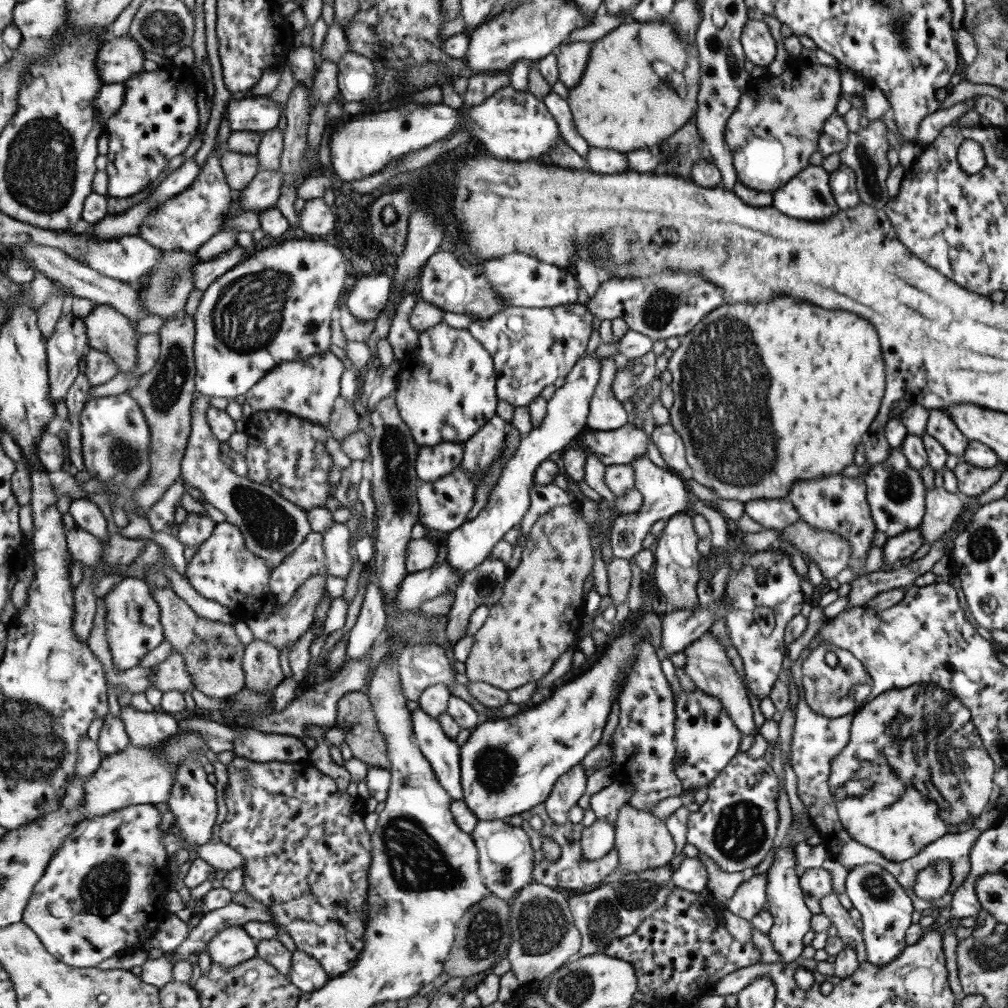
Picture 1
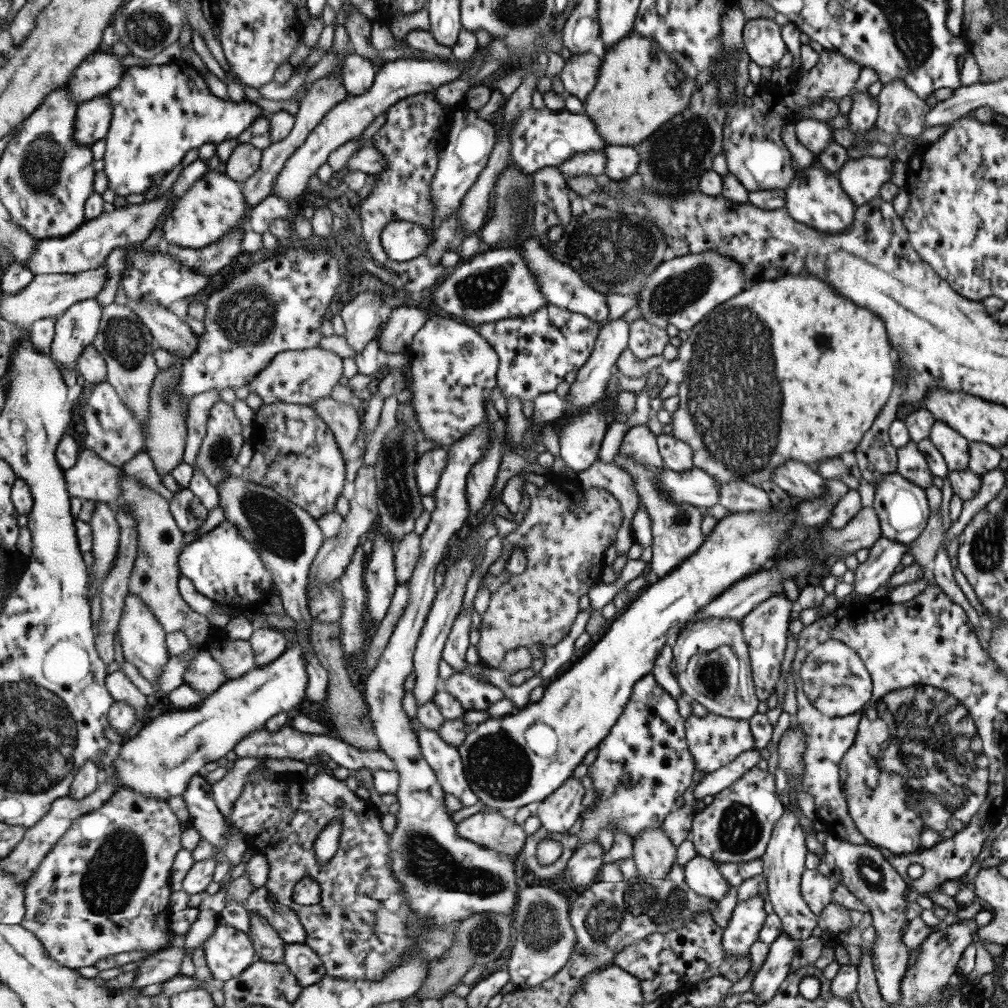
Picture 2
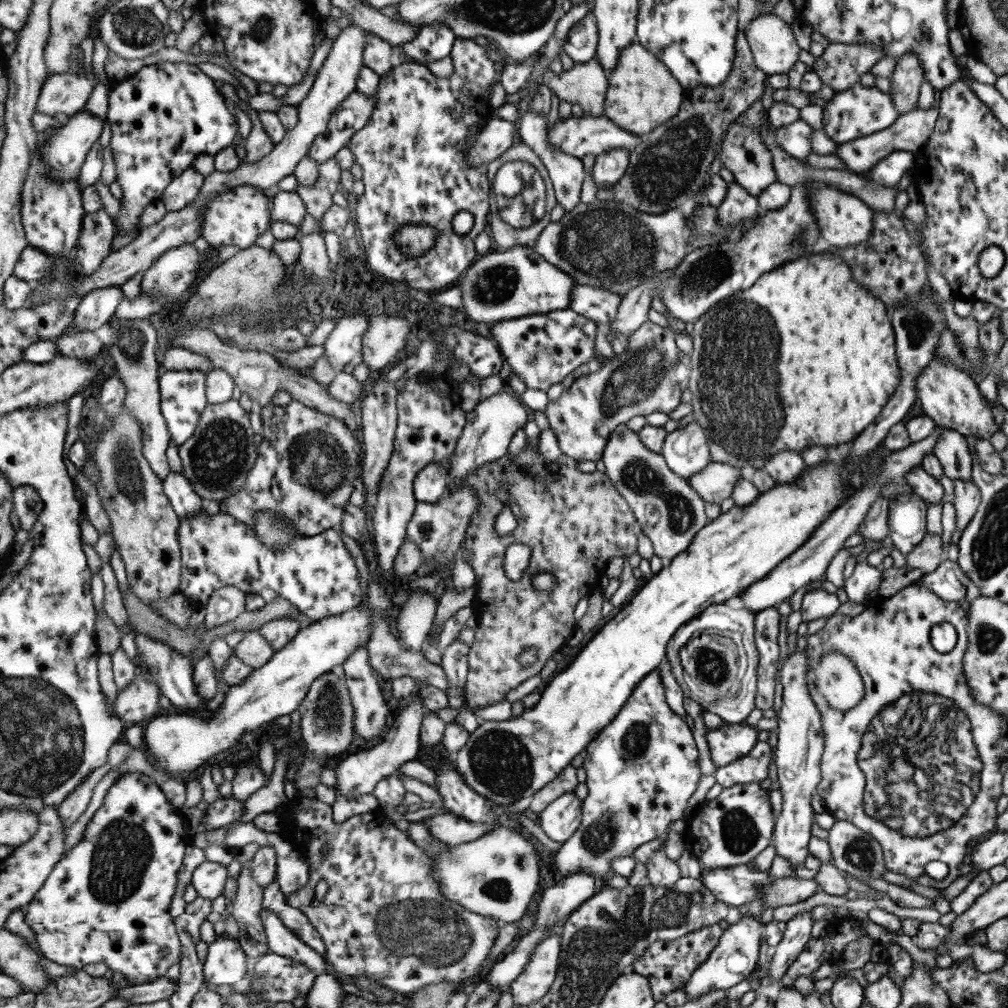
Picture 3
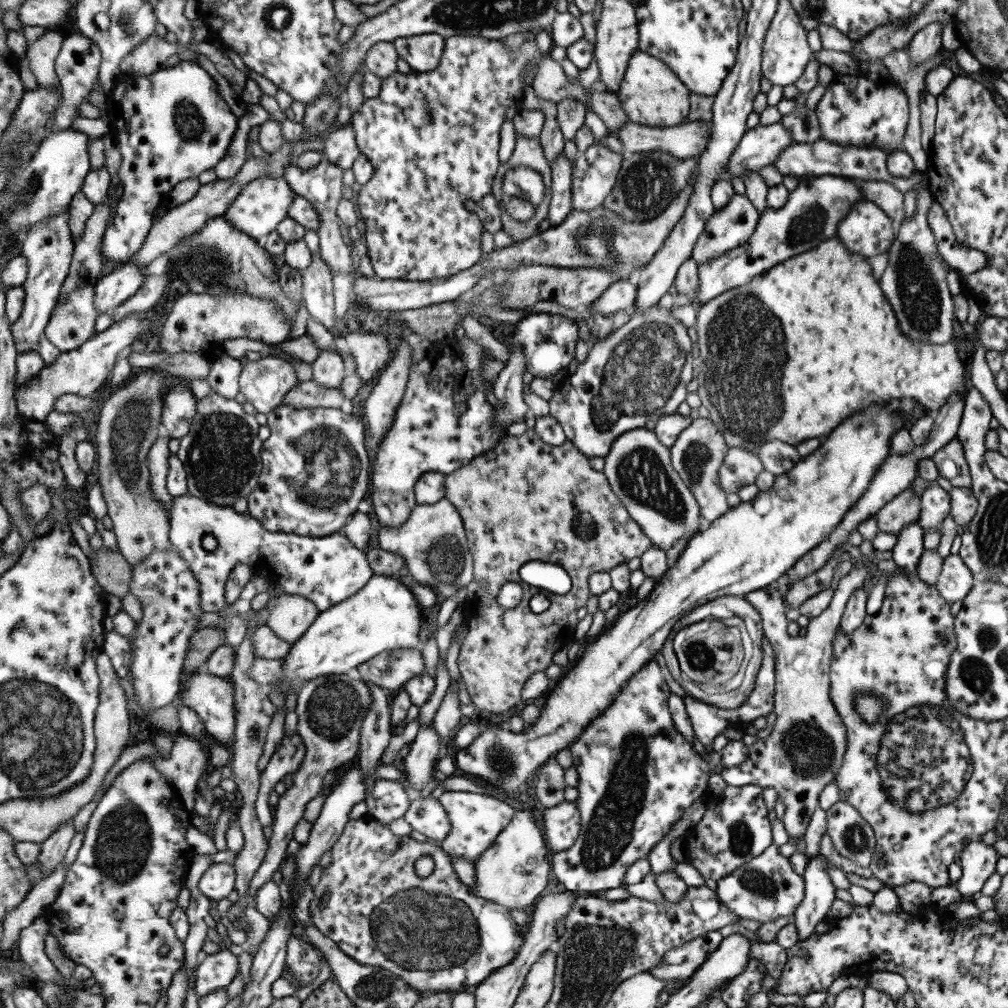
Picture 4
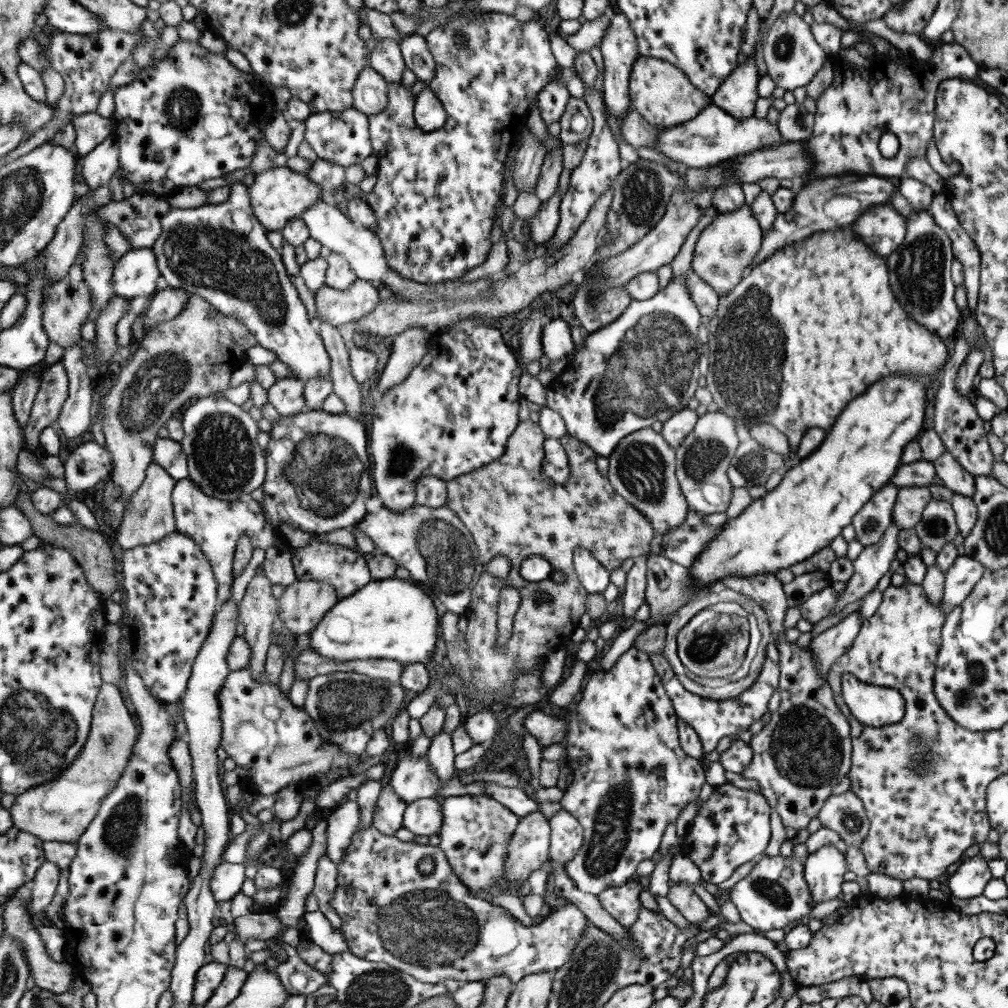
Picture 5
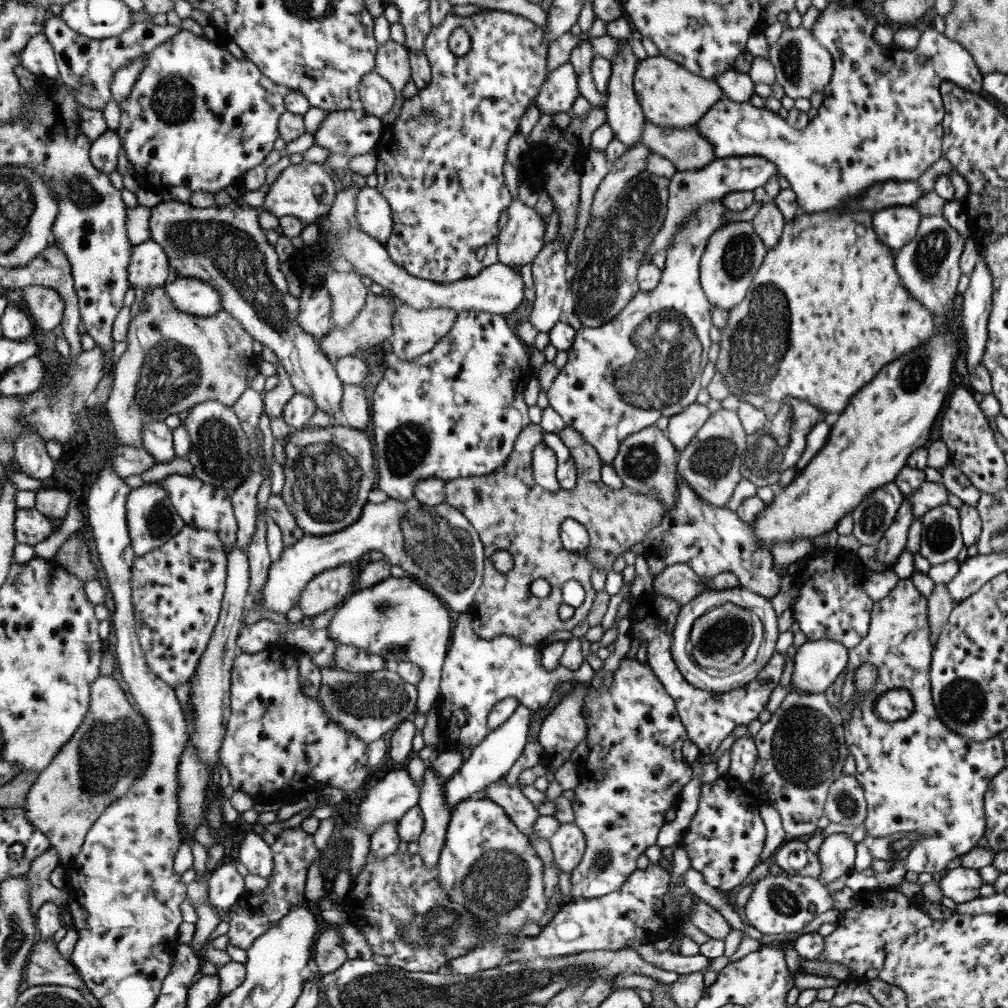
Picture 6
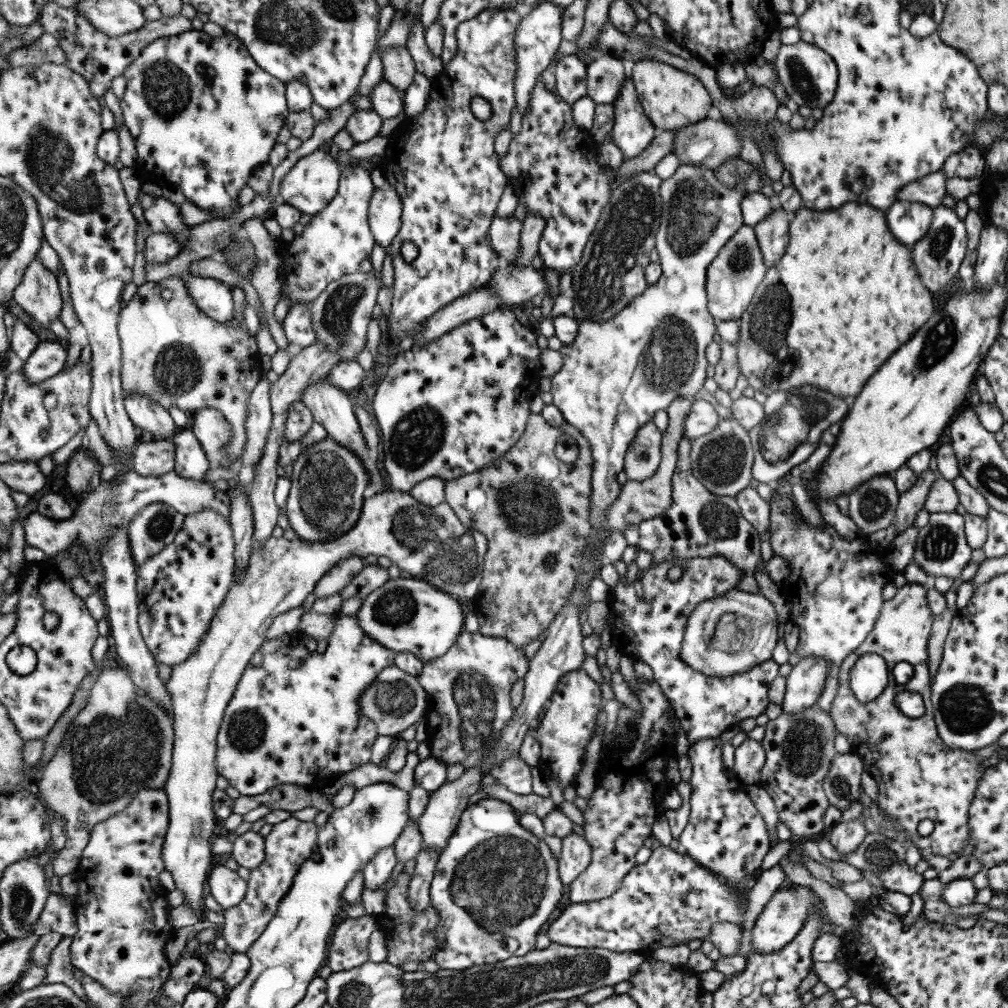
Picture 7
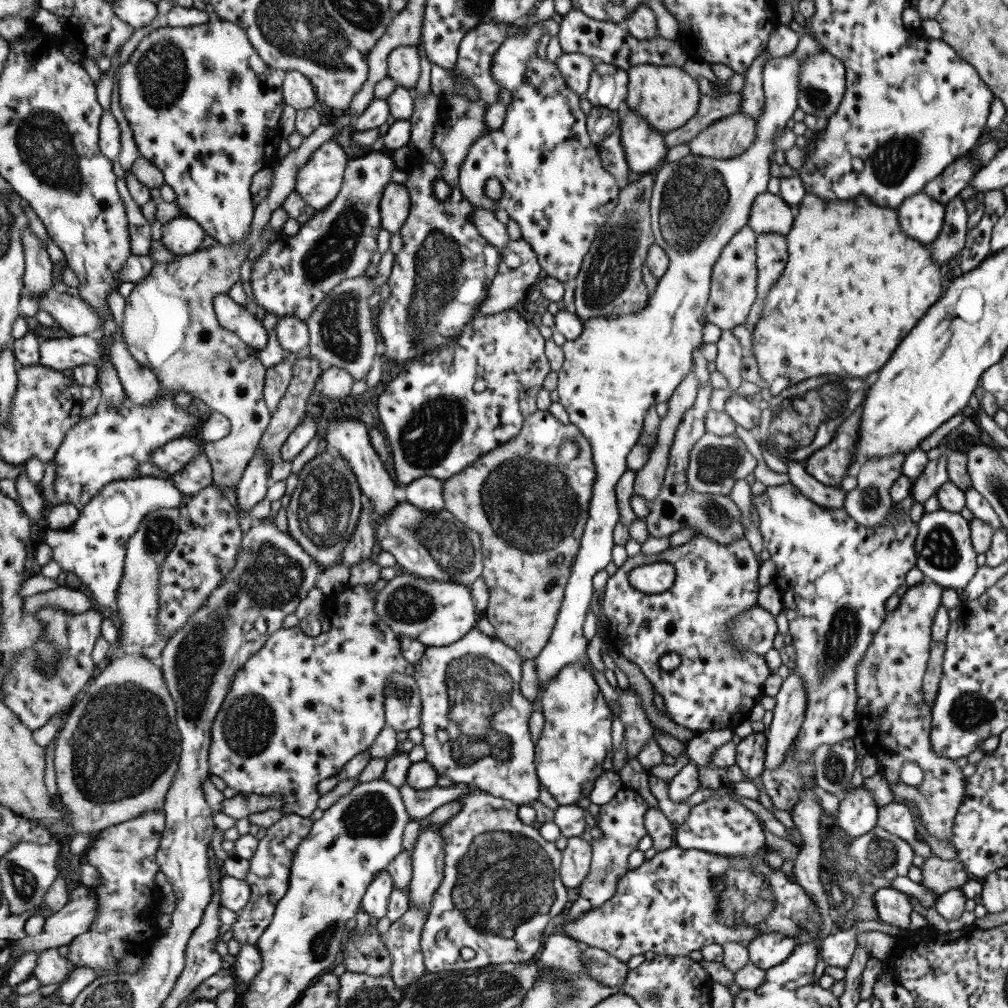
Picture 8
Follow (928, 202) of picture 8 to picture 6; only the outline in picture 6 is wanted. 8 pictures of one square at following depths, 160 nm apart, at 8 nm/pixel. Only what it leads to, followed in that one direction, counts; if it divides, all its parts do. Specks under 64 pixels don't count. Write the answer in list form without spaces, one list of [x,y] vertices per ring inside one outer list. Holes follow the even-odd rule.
[[[911,206],[888,207],[871,213],[872,229],[881,244],[897,252],[915,236],[921,217]]]

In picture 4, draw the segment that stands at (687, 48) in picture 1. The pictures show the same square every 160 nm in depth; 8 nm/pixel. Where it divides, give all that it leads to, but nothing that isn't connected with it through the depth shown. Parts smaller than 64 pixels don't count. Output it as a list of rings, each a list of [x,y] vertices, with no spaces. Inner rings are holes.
[[[640,50],[633,53],[633,64],[629,64],[629,72],[625,72],[625,84],[621,84],[621,92],[615,94],[629,122],[639,125],[671,127],[680,124],[688,115],[690,92],[663,61]]]

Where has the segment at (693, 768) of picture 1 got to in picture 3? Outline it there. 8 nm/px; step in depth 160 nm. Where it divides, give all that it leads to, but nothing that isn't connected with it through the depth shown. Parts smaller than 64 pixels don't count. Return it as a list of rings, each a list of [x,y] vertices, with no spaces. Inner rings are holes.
[[[723,722],[718,728],[707,728],[704,738],[713,766],[719,768],[745,756],[756,743],[757,733],[755,727],[745,722]]]

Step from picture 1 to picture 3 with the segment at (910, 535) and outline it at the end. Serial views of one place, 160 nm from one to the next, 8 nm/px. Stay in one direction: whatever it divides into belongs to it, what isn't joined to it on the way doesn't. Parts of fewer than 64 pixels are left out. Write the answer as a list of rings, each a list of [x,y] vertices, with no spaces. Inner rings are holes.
[[[865,560],[855,562],[853,574],[843,582],[843,590],[847,600],[859,604],[867,600],[866,596],[871,591],[876,591],[881,579],[880,566],[869,566]]]

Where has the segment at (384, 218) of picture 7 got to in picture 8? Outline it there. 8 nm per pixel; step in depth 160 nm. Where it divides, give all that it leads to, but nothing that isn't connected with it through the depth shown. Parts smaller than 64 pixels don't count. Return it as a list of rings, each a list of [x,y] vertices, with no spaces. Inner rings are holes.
[[[390,182],[381,202],[382,228],[395,234],[407,222],[413,208],[411,193],[404,183]]]

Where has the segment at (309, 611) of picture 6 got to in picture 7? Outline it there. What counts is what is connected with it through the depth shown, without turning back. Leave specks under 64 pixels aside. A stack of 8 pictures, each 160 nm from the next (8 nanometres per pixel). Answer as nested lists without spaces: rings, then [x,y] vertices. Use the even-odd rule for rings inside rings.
[[[351,556],[349,559],[341,561],[339,565],[336,565],[336,567],[317,584],[316,591],[314,592],[315,597],[325,599],[329,598],[329,596],[333,596],[333,594],[341,594],[366,566],[365,558],[359,556]]]

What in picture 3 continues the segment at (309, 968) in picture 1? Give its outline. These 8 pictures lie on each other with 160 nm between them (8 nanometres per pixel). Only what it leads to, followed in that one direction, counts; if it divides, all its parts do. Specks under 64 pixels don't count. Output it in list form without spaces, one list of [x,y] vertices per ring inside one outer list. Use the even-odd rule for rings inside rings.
[[[264,908],[262,917],[271,952],[300,960],[305,966],[312,968],[318,976],[330,971],[325,956],[319,954],[311,945],[303,942],[290,928],[287,928],[276,912]]]

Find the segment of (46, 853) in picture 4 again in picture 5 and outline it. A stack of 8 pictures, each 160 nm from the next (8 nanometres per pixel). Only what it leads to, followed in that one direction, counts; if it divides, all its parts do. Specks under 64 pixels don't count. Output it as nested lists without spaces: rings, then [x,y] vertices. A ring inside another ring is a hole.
[[[46,860],[30,883],[32,891],[31,910],[41,920],[45,908],[51,904],[51,900],[55,896],[55,890],[57,890],[57,884],[59,884],[59,876],[61,876],[59,864]]]

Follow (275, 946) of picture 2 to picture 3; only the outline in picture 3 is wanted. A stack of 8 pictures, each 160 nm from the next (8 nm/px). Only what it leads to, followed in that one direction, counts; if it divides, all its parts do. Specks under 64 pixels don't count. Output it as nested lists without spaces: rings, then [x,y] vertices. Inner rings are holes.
[[[252,859],[242,867],[232,909],[239,924],[239,942],[247,956],[259,958],[271,950],[262,917],[264,889],[253,878],[251,865]]]

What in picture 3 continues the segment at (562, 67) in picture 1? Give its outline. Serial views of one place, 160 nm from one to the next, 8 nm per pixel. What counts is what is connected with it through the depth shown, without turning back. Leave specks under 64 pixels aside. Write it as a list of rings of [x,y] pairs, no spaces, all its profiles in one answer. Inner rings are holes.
[[[595,57],[591,62],[579,62],[569,71],[551,79],[551,87],[560,101],[579,105],[593,118],[601,118],[603,99],[607,90],[608,73],[601,69]]]

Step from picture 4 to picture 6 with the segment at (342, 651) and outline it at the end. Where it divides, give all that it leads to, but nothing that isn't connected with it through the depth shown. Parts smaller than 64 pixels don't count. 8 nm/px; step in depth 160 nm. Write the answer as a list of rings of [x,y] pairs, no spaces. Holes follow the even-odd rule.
[[[406,575],[392,578],[365,590],[353,593],[349,602],[335,614],[328,626],[332,639],[355,648],[383,656],[391,665],[414,662],[423,670],[423,680],[417,686],[417,710],[427,714],[442,691],[442,673],[456,615],[435,592]]]

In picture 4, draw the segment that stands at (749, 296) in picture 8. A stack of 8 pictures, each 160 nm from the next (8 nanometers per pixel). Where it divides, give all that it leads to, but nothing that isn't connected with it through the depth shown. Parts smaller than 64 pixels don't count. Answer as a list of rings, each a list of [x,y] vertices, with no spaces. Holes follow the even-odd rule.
[[[734,194],[723,208],[715,209],[713,214],[705,221],[703,230],[692,246],[689,257],[698,265],[699,263],[708,263],[713,257],[724,255],[724,252],[739,247],[753,232],[758,215],[758,211],[753,208],[753,204],[744,195]]]

